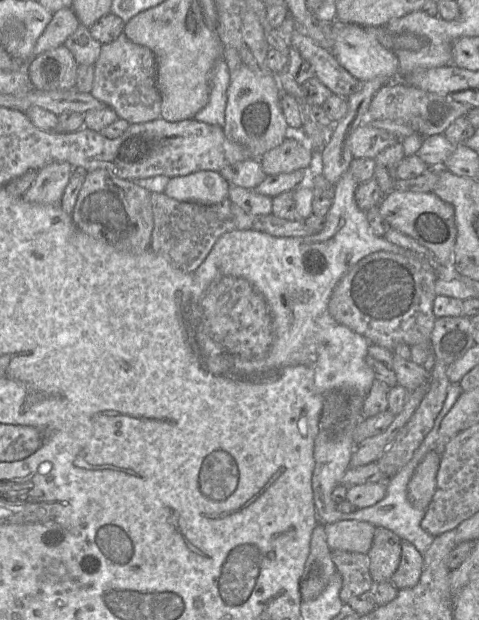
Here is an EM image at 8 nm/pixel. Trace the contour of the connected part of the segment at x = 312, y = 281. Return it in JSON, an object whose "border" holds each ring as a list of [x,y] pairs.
{"border":[[[348,170],[341,176],[339,181],[335,184],[333,203],[325,215],[325,226],[316,234],[305,237],[276,237],[256,230],[233,230],[222,234],[217,239],[205,260],[192,273],[192,297],[183,312],[183,318],[186,326],[192,326],[192,323],[188,322],[188,319],[193,313],[195,315],[195,326],[197,326],[195,341],[197,343],[201,362],[207,371],[214,375],[224,377],[224,375],[232,375],[235,373],[248,375],[260,374],[278,370],[286,366],[305,365],[313,369],[315,386],[324,396],[328,392],[338,388],[344,388],[350,392],[355,392],[361,397],[366,396],[374,380],[378,379],[375,371],[367,362],[367,357],[369,355],[368,350],[373,343],[363,335],[358,334],[348,327],[338,323],[330,315],[329,300],[339,281],[364,257],[378,251],[386,251],[397,254],[412,254],[414,252],[390,243],[383,237],[378,237],[373,233],[367,219],[367,212],[361,210],[355,200],[355,191],[358,185],[359,183],[354,179],[352,173]]]}

